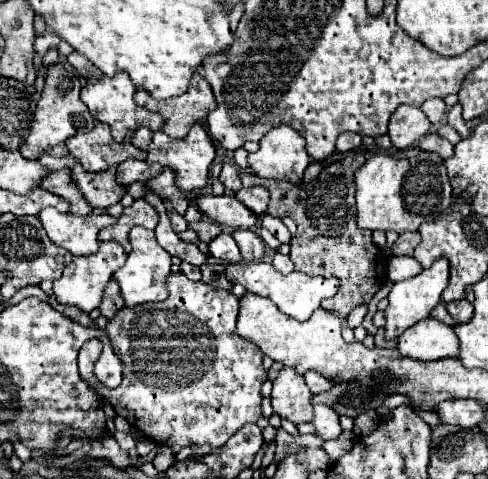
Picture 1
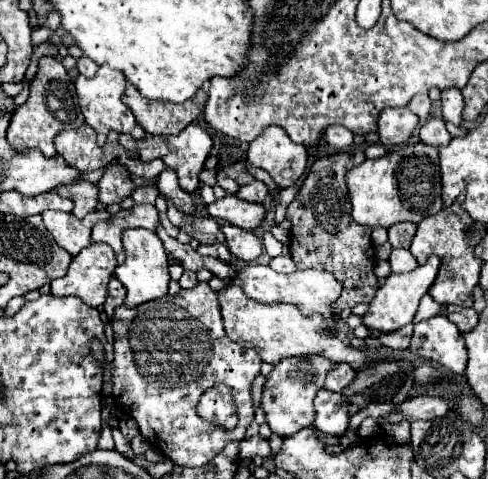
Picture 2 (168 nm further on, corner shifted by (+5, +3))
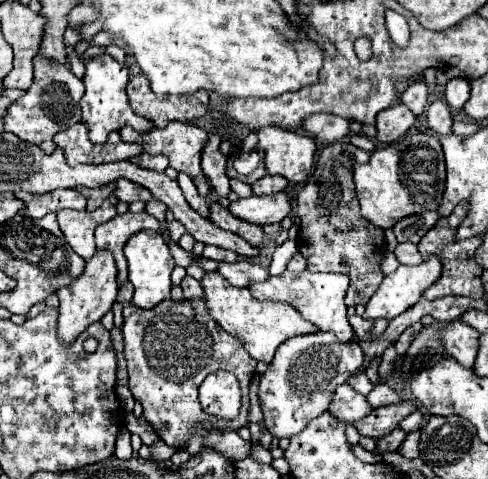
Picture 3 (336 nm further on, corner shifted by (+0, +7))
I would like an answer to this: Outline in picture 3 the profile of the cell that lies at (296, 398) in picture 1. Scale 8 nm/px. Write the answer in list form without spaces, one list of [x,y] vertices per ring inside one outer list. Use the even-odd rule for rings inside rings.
[[[314,332],[308,336],[294,336],[292,340],[286,340],[280,344],[276,350],[274,360],[270,362],[268,370],[262,374],[260,380],[260,402],[262,402],[262,412],[264,412],[264,424],[268,432],[276,438],[292,438],[298,432],[302,432],[310,420],[320,416],[322,412],[328,410],[328,404],[332,400],[332,392],[336,390],[338,384],[344,384],[348,376],[360,370],[364,362],[364,354],[356,342],[338,342],[332,332]]]

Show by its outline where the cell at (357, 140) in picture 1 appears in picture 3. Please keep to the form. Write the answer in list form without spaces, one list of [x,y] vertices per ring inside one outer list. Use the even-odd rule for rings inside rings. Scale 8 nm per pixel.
[[[312,114],[304,120],[302,128],[324,142],[338,142],[346,140],[350,132],[350,122],[334,114]]]

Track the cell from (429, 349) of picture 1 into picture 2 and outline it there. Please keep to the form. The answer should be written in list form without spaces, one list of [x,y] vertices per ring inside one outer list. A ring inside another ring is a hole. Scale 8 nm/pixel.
[[[443,314],[415,324],[409,350],[421,358],[433,360],[453,374],[463,374],[467,366],[467,348],[459,328]]]

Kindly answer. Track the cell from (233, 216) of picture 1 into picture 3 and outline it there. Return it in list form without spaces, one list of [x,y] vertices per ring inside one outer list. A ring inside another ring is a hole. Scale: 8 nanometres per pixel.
[[[284,192],[270,196],[252,194],[250,198],[238,198],[236,202],[230,202],[228,210],[244,222],[266,226],[266,224],[282,222],[290,214],[290,200]]]

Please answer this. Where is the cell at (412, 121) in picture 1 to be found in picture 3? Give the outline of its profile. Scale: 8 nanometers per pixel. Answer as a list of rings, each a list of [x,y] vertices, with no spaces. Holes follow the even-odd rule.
[[[404,104],[386,108],[376,116],[376,128],[378,128],[376,138],[384,144],[392,144],[400,136],[404,136],[414,126],[414,122],[416,116]]]

